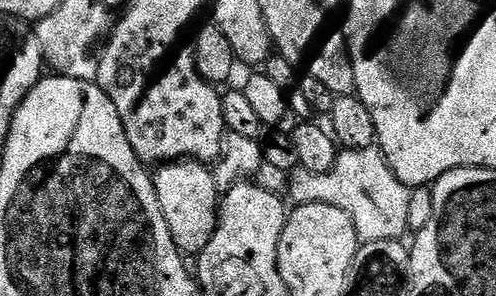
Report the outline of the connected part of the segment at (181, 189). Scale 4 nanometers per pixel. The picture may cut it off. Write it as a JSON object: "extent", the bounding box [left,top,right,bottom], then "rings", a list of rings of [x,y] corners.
{"extent":[153,160,220,256],"rings":[[[183,160],[159,165],[157,170],[158,174],[153,175],[154,191],[176,248],[183,256],[202,254],[204,248],[208,248],[208,240],[212,240],[216,232],[220,205],[220,191],[214,183],[211,167],[200,162]]]}

